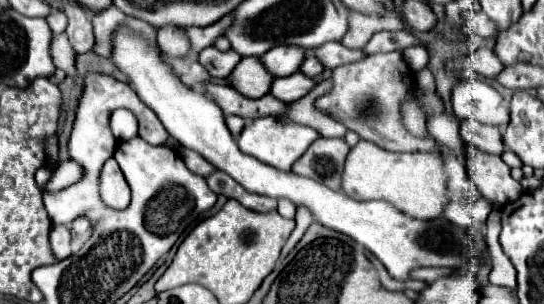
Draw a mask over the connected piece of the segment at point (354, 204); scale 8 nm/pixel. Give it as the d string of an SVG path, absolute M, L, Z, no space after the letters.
M121 28L115 36L113 36L113 54L111 54L115 66L125 72L137 92L137 96L157 114L157 118L163 122L165 130L183 146L183 148L189 148L189 150L195 150L199 152L211 166L215 166L217 170L229 174L233 180L237 180L245 190L253 192L253 194L261 194L261 196L269 196L269 198L275 198L275 200L291 200L297 208L299 206L305 206L311 214L313 214L313 220L319 222L321 226L325 228L331 228L335 232L341 232L345 236L349 236L351 240L355 240L357 244L365 246L369 252L373 252L381 262L383 266L387 268L387 272L397 278L397 280L407 280L407 274L413 270L413 268L419 268L419 266L447 266L447 268L461 268L463 264L477 264L479 262L479 256L477 252L481 248L485 248L485 242L481 238L475 238L475 248L471 246L471 238L467 234L465 228L461 226L453 226L451 222L439 218L439 220L413 220L405 214L401 214L399 210L395 210L391 204L387 202L359 202L359 200L353 200L349 198L347 194L343 192L335 192L323 184L319 184L317 180L311 180L311 178L303 178L303 176L297 176L293 172L281 172L273 166L267 166L263 162L259 162L257 158L253 156L247 156L243 154L239 148L237 148L237 142L233 140L231 132L227 130L225 126L225 120L223 120L223 112L221 108L211 100L207 98L205 94L201 92L195 92L191 88L187 88L185 84L181 84L177 80L177 76L173 76L173 72L161 62L159 58L159 48L153 48L149 46L143 38L131 34L127 28Z

